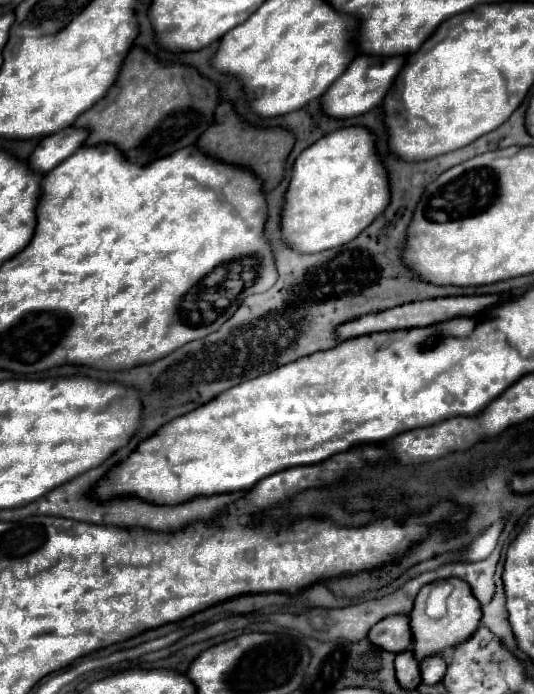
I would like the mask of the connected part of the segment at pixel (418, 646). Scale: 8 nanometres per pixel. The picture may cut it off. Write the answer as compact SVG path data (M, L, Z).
M448 579L448 583L454 587L452 593L450 593L450 599L448 599L448 615L442 617L442 619L430 619L424 609L426 609L426 603L414 603L414 609L410 613L410 629L412 629L412 653L416 657L416 661L422 661L426 657L432 657L432 655L438 655L450 647L456 647L458 643L466 641L480 625L480 617L482 617L482 611L480 611L480 603L478 599L472 595L470 591L470 585L462 579Z

